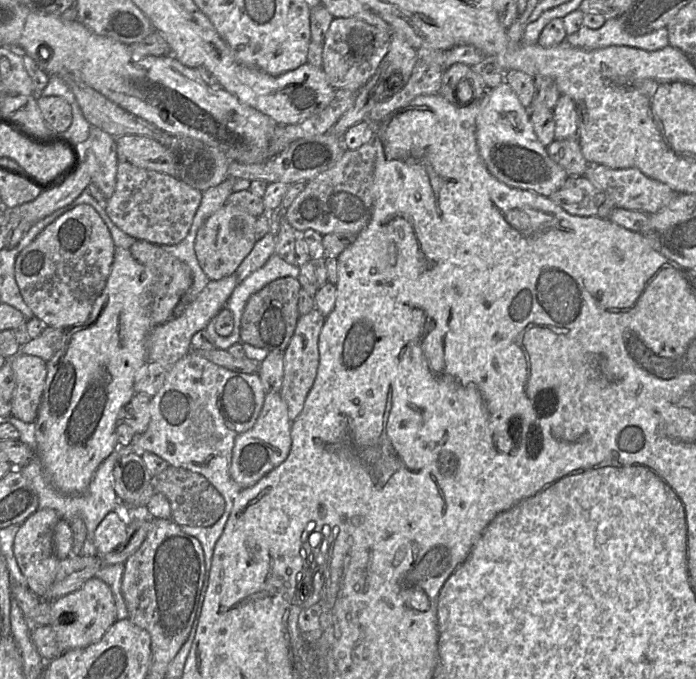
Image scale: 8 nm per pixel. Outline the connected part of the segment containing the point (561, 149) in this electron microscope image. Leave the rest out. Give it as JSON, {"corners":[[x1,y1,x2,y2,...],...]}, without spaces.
{"corners":[[578,138,554,140,546,148,549,157,569,176,584,175,590,163,585,159]]}

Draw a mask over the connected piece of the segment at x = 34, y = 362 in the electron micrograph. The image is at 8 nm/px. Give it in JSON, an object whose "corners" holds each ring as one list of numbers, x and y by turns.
{"corners":[[17,353,10,359,15,389,10,399,11,415,26,423,33,423,38,414,39,405,47,376,46,362,40,357]]}

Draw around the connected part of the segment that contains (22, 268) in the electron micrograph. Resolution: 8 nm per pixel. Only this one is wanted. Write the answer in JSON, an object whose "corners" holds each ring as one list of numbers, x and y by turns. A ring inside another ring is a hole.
{"corners":[[80,204,48,225,20,252,15,261,15,279,23,300,35,317,48,327,67,330,88,320,95,300,105,288,114,254,115,244,103,219,91,205]]}

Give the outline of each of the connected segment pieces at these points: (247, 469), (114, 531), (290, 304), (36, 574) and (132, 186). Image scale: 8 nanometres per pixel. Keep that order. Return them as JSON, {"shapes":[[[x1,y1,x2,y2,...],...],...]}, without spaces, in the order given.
{"shapes":[[[280,392,266,393,262,409,254,426,239,434,234,442,230,475,242,489,256,484,264,475,287,458,292,443,291,425,288,408]],[[116,511,109,512,94,532,93,545,97,555,104,556,116,551,125,539,126,528]],[[278,278,248,299,240,322,240,343,272,351,284,351,296,329,300,317,298,311,301,284,297,278]],[[37,509,21,524,14,539,14,556,26,578,27,588,43,600,47,600,48,590,55,580,61,561,56,555,53,541,54,527,60,519,60,515,53,509]],[[119,161,115,191,107,199,105,210,120,230,135,239,157,245,176,245,187,236,202,194,174,176]]]}

